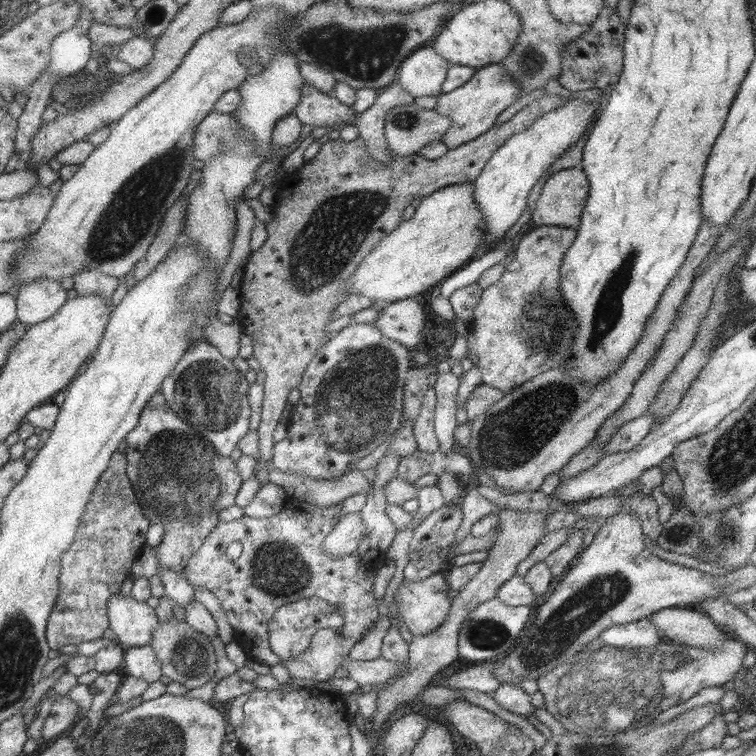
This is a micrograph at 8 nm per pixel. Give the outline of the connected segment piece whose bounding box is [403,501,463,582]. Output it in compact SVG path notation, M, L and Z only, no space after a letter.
M459 501L449 502L449 504L441 505L439 508L431 511L415 527L408 545L408 562L403 570L406 582L423 580L439 573L441 566L443 566L445 555L448 554L449 546L455 538L455 530L461 524L462 517L463 513Z

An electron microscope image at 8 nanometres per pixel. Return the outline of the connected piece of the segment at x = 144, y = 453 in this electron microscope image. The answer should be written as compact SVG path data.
M157 391L147 401L139 414L139 420L133 430L130 430L124 438L127 445L126 474L131 482L131 488L139 502L141 514L151 524L163 523L164 532L162 542L155 548L157 557L157 573L159 577L164 571L181 573L187 565L189 558L201 547L213 526L217 524L217 514L234 504L234 498L241 486L242 480L235 463L229 457L221 457L215 453L215 448L203 435L195 432L184 420L173 412L163 394Z

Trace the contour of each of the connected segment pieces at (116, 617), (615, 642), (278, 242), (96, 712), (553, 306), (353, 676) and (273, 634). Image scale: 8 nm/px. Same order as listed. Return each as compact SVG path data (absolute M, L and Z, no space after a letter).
M120 592L107 602L106 616L108 628L124 649L149 644L151 630L159 627L153 605L133 601L131 596L122 596Z
M647 618L625 624L616 624L599 633L605 645L626 649L653 647L669 638L659 632Z
M544 93L541 98L529 102L527 106L521 108L519 112L515 113L510 120L503 122L500 126L494 125L488 132L481 134L477 139L471 140L466 144L461 144L457 148L448 149L448 151L436 160L428 160L420 156L419 153L415 153L409 156L399 156L395 152L391 152L391 160L387 164L381 164L381 162L375 162L369 154L367 154L367 148L365 148L363 140L358 137L352 142L343 142L341 139L337 140L327 140L324 144L321 144L319 151L313 156L313 158L302 162L302 166L291 173L285 173L285 176L280 181L278 190L276 192L276 198L274 206L271 207L274 216L266 224L266 239L263 244L254 251L250 251L250 255L247 260L243 263L242 279L240 281L240 298L241 303L239 303L239 311L235 316L235 320L242 328L242 333L246 334L253 343L252 355L256 358L260 364L260 370L265 373L265 378L263 382L263 400L260 408L260 422L256 432L258 433L258 446L259 446L259 461L257 461L257 471L255 472L255 478L259 480L259 484L267 483L267 464L271 462L273 439L272 434L275 430L277 418L281 414L282 410L287 404L287 394L293 388L298 388L299 381L303 376L303 371L305 367L309 364L313 355L317 350L326 342L327 338L324 337L325 326L333 320L332 312L336 307L338 307L339 302L345 298L343 296L343 291L345 291L345 279L349 275L353 275L355 267L361 263L361 260L369 254L369 251L381 241L381 237L388 235L389 232L397 228L400 223L401 213L408 206L414 198L427 197L434 191L440 190L444 186L449 184L461 184L461 182L472 182L475 177L481 172L481 169L485 166L485 163L489 160L489 157L501 147L511 136L517 133L523 133L537 118L543 116L561 106L566 104L567 100L564 101L561 96L552 96Z
M118 670L99 673L93 682L91 682L91 685L88 686L89 693L92 697L92 703L83 715L88 718L90 736L99 728L98 723L103 720L103 711L111 704L111 700L114 698L123 676L124 674L121 674Z
M541 225L518 240L515 258L505 265L501 278L482 290L473 307L473 322L466 336L466 348L479 358L474 365L481 374L481 384L507 393L516 385L531 380L535 375L557 368L569 357L572 335L577 329L571 310L567 310L559 292L559 265L575 238L576 231L561 225Z
M345 657L341 661L341 668L347 670L346 678L353 680L360 688L363 685L371 685L375 687L379 683L385 683L391 679L391 676L396 671L402 671L402 674L407 671L406 662L389 662L383 657L375 660L351 660Z
M310 597L278 607L271 621L265 625L265 629L267 630L269 648L281 661L285 661L297 657L301 651L305 651L305 648L311 642L311 637L317 630L333 629L334 631L341 631L342 624L341 616L338 616L338 613L328 603L316 597Z

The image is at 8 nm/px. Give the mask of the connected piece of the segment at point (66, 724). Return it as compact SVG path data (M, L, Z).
M59 697L57 700L53 700L50 706L50 713L45 720L43 729L41 729L41 740L49 742L53 738L57 738L61 735L65 735L73 726L73 718L75 716L81 716L77 714L77 705L69 697Z

